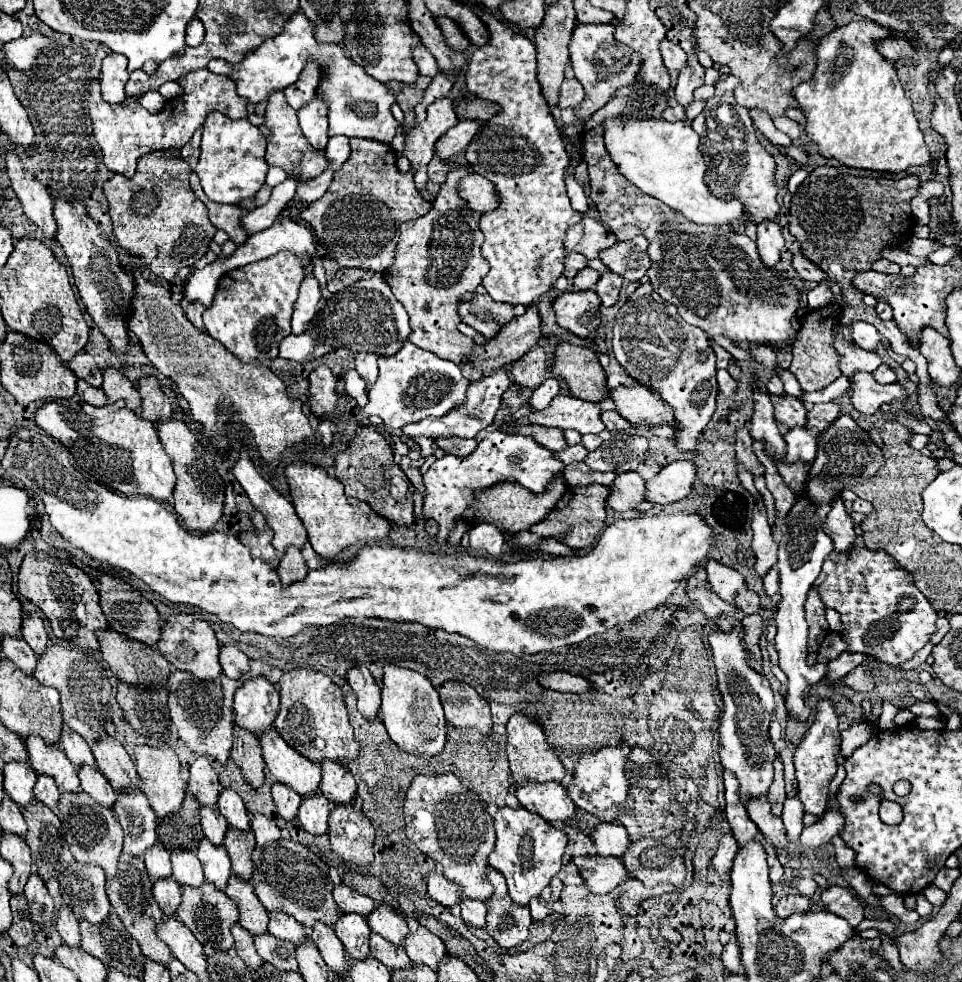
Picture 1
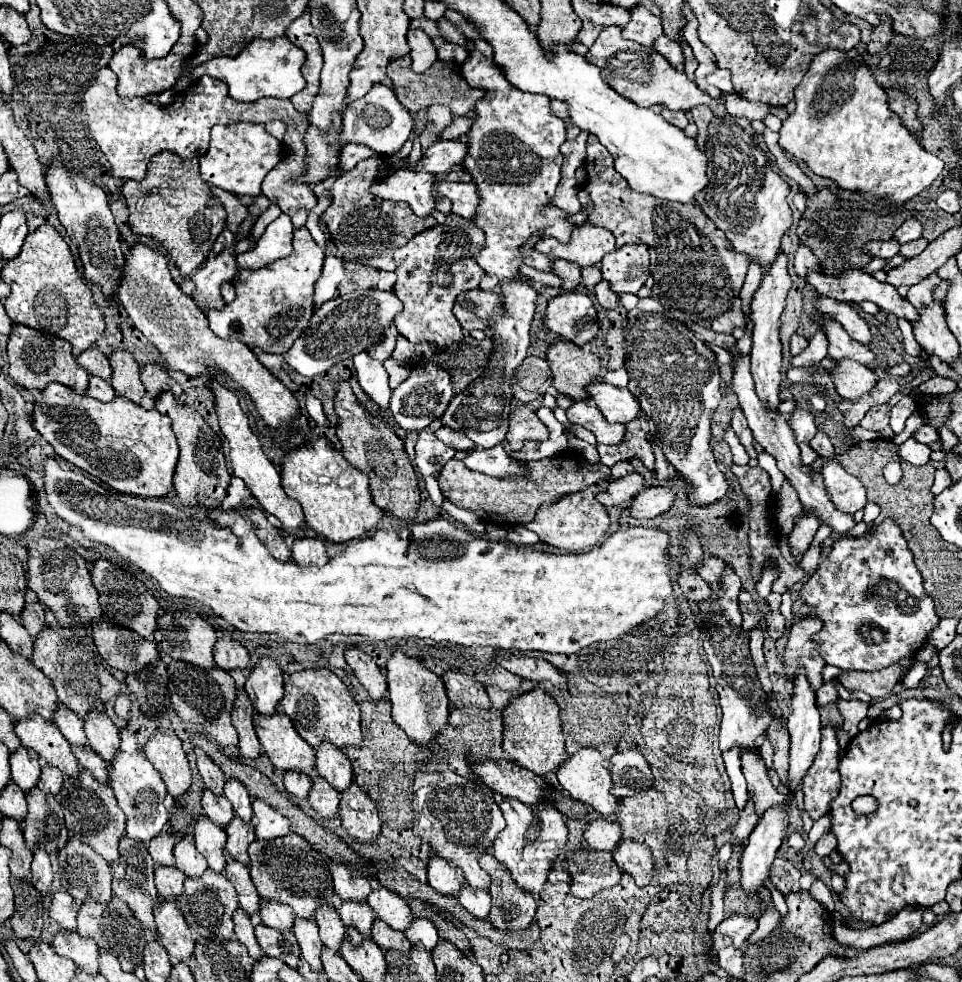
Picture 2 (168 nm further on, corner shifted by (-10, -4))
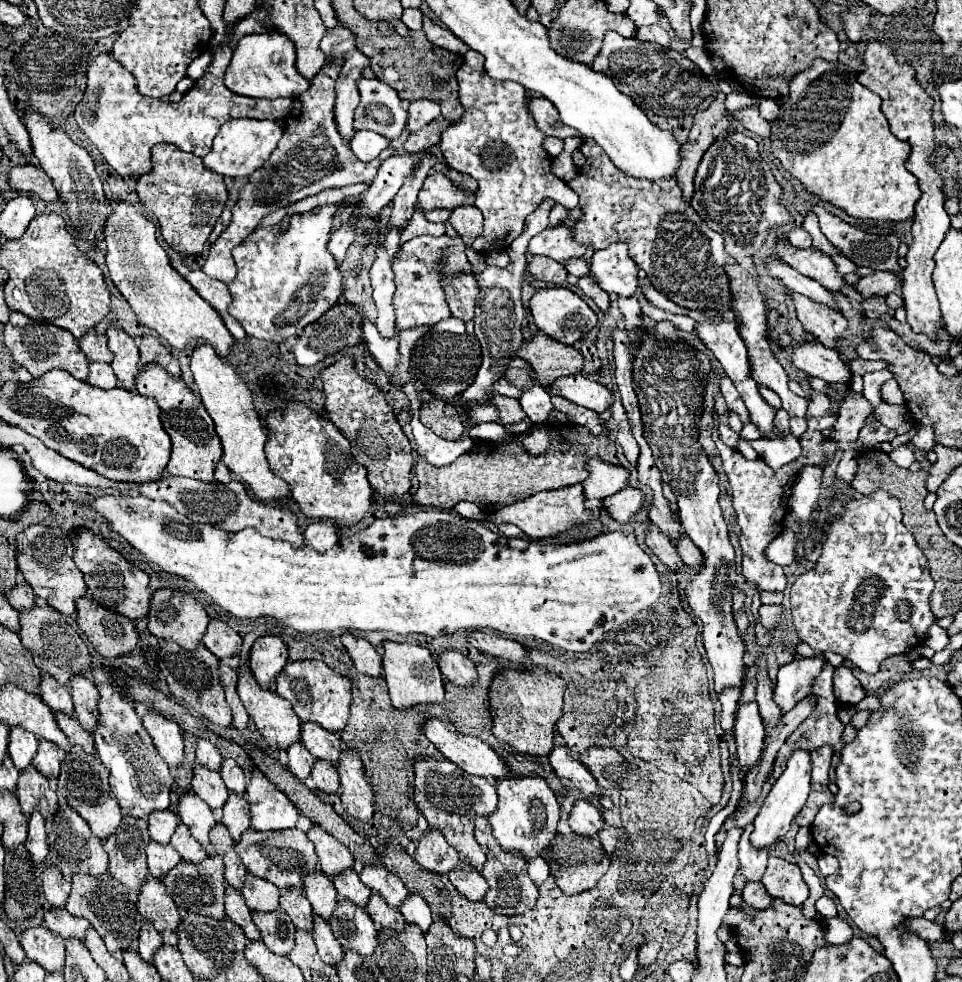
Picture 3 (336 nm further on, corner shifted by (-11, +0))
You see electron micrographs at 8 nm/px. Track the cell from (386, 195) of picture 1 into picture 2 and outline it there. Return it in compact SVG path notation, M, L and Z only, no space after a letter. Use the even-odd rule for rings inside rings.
M373 156L373 160L363 160L351 172L339 176L331 186L331 206L323 212L321 218L325 220L337 246L337 254L343 260L361 262L375 266L377 270L393 272L395 270L393 252L407 244L413 236L421 234L423 230L437 226L437 220L433 216L417 218L405 202L379 200L379 204L373 204L373 194L369 194L367 190L375 180L381 180L379 172L381 164L385 164L385 158Z

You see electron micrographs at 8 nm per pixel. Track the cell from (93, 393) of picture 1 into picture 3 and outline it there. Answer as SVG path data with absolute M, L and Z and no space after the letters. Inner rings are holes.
M92 362L90 364L90 374L88 374L88 384L92 386L98 386L98 388L104 388L104 390L110 390L116 386L116 376L112 372L112 368L104 362Z

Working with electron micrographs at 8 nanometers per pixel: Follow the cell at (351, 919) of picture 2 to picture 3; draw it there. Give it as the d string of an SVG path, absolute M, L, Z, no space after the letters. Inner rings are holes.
M350 868L350 872L346 870L346 872L338 874L338 876L334 878L334 886L336 886L338 896L348 898L350 902L358 904L360 908L366 908L368 898L370 898L372 892L370 892L370 888L366 888L366 886L360 882L360 878L358 878L358 874L356 874L354 868Z

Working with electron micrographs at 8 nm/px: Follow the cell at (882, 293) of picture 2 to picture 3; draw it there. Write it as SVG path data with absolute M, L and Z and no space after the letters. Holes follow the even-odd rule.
M778 242L776 252L786 264L796 268L804 276L818 280L824 288L832 292L840 292L844 286L848 286L844 276L838 272L834 260L828 254L822 254L820 250L796 250L788 242Z

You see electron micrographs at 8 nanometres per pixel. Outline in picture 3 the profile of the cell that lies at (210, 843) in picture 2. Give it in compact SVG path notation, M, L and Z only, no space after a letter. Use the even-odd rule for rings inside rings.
M186 794L180 798L178 816L190 828L190 832L202 844L202 848L208 852L210 828L214 828L214 824L216 824L216 818L214 818L214 812L210 810L210 806L206 802L202 802L198 796Z

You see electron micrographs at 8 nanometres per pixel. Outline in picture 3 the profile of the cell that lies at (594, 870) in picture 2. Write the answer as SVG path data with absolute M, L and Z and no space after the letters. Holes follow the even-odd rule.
M556 834L546 854L548 854L550 872L554 874L556 884L564 890L564 894L580 894L584 890L594 888L610 868L610 856L602 852L602 844L598 838L588 838L578 834L568 834L568 836Z

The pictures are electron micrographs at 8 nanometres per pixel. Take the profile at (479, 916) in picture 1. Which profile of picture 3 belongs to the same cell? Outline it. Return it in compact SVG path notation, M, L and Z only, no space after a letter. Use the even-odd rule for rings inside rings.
M460 864L456 870L452 870L452 872L448 874L448 878L450 878L450 882L456 886L456 890L458 890L462 896L466 896L468 900L472 900L472 902L484 900L488 884L486 884L486 880L482 878L482 874L476 872L474 868L470 868L468 864Z

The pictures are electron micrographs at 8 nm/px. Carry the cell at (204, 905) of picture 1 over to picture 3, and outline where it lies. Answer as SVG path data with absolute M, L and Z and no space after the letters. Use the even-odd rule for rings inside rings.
M218 854L204 858L200 864L180 862L178 868L170 870L162 882L166 884L168 892L172 894L174 902L178 904L178 908L200 914L200 916L218 916L218 920L226 918L226 912L224 912L224 894L226 894L224 862Z

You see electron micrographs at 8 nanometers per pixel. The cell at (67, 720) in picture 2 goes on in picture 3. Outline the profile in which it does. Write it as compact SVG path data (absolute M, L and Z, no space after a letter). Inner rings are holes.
M42 676L42 684L40 684L40 696L42 700L52 708L52 712L60 712L66 714L70 718L74 718L74 704L72 704L72 696L66 688L62 688L54 678L50 676Z

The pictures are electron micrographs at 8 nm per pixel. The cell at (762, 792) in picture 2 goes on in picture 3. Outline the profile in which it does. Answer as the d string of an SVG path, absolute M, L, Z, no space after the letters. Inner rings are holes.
M750 702L748 706L738 708L734 728L736 728L740 770L750 772L750 768L754 768L754 764L758 764L762 756L762 740L766 736L756 702Z

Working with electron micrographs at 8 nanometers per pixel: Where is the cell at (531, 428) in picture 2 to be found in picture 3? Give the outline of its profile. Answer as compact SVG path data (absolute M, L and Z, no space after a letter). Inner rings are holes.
M494 396L492 404L498 408L502 424L516 424L516 422L522 422L526 418L526 414L524 414L524 410L516 398Z

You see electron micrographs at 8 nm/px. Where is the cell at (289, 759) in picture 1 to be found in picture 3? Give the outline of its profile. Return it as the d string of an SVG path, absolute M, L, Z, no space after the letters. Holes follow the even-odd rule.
M248 672L248 674L242 674L238 678L238 696L246 708L246 712L250 714L250 718L254 720L256 724L256 730L262 734L262 738L266 740L266 744L278 752L280 748L286 750L290 748L292 744L300 742L300 732L302 732L302 722L298 720L298 716L294 714L294 710L290 708L288 700L284 700L282 696L278 696L276 692L272 690L264 690L258 686L258 682L254 680L254 676Z

